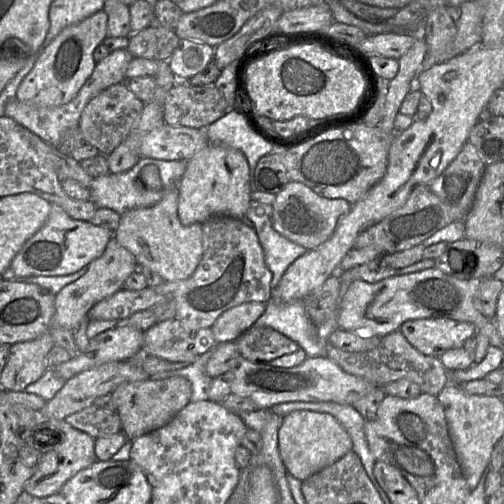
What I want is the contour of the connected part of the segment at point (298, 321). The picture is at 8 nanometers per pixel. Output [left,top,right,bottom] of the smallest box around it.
[253,301,326,358]

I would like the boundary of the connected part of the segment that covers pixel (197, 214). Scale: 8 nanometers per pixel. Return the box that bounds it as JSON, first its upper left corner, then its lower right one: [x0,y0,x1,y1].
[178,143,254,228]

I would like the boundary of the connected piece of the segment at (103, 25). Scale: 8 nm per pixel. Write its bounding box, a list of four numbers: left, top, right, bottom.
[15,10,108,108]

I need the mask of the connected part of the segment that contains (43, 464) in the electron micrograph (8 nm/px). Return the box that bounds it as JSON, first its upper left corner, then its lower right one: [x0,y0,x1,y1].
[24,419,98,498]

